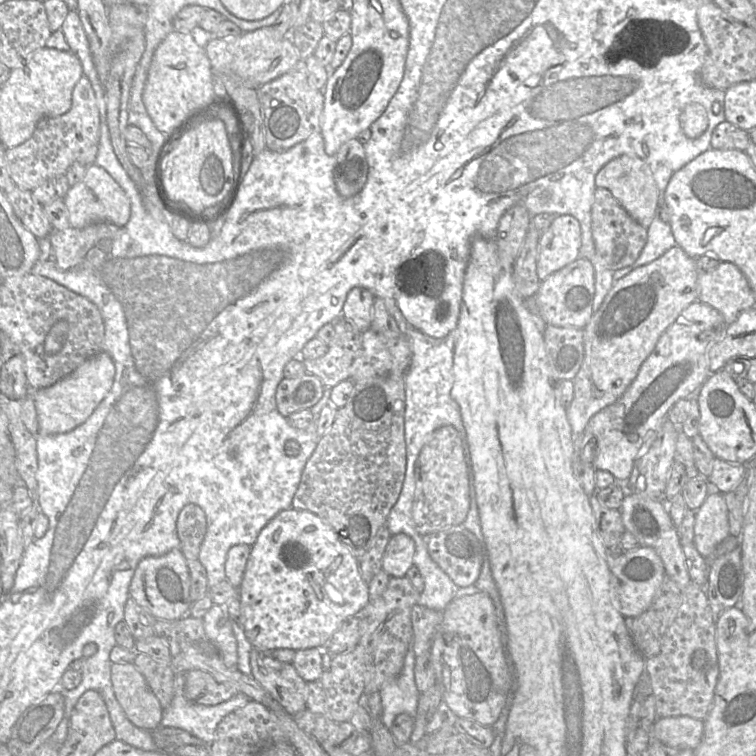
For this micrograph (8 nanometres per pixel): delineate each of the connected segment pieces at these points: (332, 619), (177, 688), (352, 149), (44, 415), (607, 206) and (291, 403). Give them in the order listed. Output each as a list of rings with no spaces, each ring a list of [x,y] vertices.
[[[295,508],[280,511],[260,531],[251,546],[238,596],[238,622],[254,649],[272,651],[283,648],[298,651],[316,648],[322,654],[324,670],[330,667],[328,656],[334,656],[327,648],[333,633],[345,619],[355,616],[371,600],[368,584],[359,571],[359,561],[339,539],[335,530],[317,515]]]
[[[178,673],[174,675],[173,699],[164,710],[159,727],[183,729],[209,746],[215,740],[217,726],[222,719],[250,701],[250,697],[239,692],[213,706],[193,703],[185,695],[185,673]]]
[[[356,138],[350,139],[334,157],[333,178],[337,192],[343,198],[355,196],[365,185],[368,173],[364,146]]]
[[[101,350],[53,386],[33,390],[39,435],[67,433],[84,423],[110,391],[114,377],[114,361],[108,353]]]
[[[596,187],[592,206],[592,235],[598,254],[615,271],[631,266],[647,242],[647,229],[640,225],[606,188]]]
[[[311,373],[295,378],[284,377],[276,389],[277,409],[287,418],[293,413],[311,409],[322,398],[323,392],[323,382]]]

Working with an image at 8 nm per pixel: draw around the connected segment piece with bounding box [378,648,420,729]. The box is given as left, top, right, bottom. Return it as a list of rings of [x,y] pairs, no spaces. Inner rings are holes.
[[[409,648],[400,674],[385,684],[380,691],[381,721],[388,729],[401,713],[415,716],[420,698],[414,681],[415,654]]]

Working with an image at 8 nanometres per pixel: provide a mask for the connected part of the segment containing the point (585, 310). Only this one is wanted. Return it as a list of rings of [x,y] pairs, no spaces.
[[[586,258],[574,262],[552,273],[541,281],[535,294],[540,316],[547,325],[584,329],[594,314],[595,270]]]

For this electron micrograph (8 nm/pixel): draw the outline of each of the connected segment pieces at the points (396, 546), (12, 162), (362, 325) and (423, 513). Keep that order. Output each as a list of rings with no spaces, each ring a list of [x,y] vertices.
[[[399,533],[391,536],[382,558],[382,570],[391,577],[403,577],[413,565],[414,540]]]
[[[83,76],[73,89],[69,111],[57,117],[41,119],[27,141],[6,149],[10,178],[19,189],[32,191],[47,180],[65,175],[75,162],[95,164],[99,139],[100,117],[96,95],[90,80]]]
[[[352,288],[343,304],[343,317],[361,332],[370,329],[374,299],[374,295],[366,288]]]
[[[452,426],[436,429],[422,447],[415,467],[412,520],[420,535],[462,524],[470,508],[468,466],[462,439]]]

